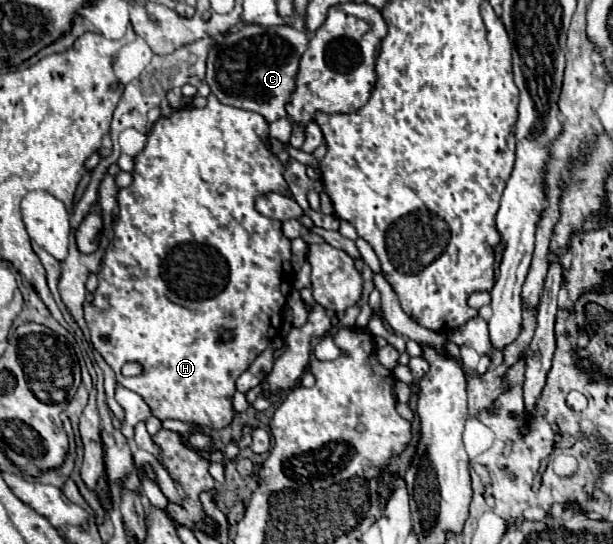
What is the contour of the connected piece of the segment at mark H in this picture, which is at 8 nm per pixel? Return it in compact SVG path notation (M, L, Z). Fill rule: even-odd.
M215 95L207 97L207 105L197 109L197 107L185 107L179 109L167 117L159 117L155 127L147 135L147 143L143 151L133 157L133 171L131 171L131 185L123 187L117 191L117 221L113 229L113 241L103 257L101 271L97 273L99 277L99 287L95 291L95 299L92 302L84 303L84 318L93 337L93 347L101 353L101 357L107 361L107 365L115 371L117 383L135 391L137 395L143 397L143 401L149 405L151 413L159 417L161 421L165 419L179 419L179 421L189 421L197 423L203 429L223 429L233 421L233 393L235 393L235 381L237 377L261 355L271 339L281 333L283 325L283 305L287 301L287 295L291 291L291 281L293 281L293 267L291 267L291 241L283 235L281 231L281 221L271 219L261 215L255 209L255 201L267 193L283 193L291 195L289 187L283 179L285 167L269 151L269 123L253 111L229 107L217 101ZM101 335L109 335L109 341L101 341ZM125 363L139 363L141 373L135 377L123 377L121 367Z

